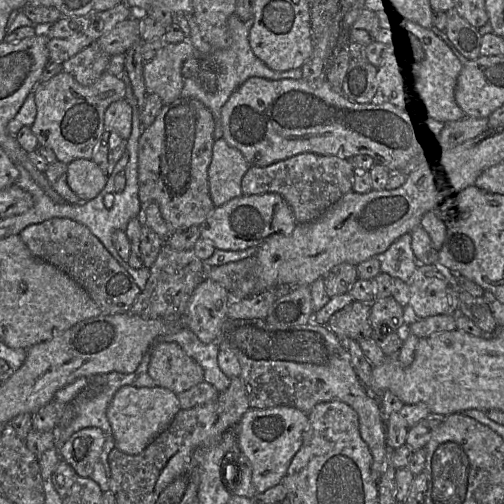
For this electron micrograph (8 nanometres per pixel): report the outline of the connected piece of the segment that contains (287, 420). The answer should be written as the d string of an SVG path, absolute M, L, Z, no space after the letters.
M287 406L250 408L242 416L237 426L238 448L251 462L252 483L257 493L282 483L293 457L301 447L307 422L306 413Z

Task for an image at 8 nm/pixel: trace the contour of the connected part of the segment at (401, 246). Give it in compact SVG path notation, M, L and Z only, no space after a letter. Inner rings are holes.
M410 233L400 236L385 252L375 258L380 262L381 272L406 283L419 264L412 251Z

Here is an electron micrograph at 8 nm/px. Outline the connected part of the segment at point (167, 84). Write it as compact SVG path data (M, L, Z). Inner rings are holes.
M189 42L161 43L157 54L143 65L143 77L148 94L157 94L163 105L181 96L184 77L183 63L188 58L204 58Z

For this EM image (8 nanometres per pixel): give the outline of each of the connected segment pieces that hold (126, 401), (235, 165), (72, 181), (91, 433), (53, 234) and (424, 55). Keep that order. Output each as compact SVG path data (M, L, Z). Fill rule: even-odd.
M122 386L113 396L107 418L112 428L115 447L120 451L137 455L141 453L173 421L180 410L177 394L162 387Z
M223 137L214 140L212 159L208 168L208 183L215 207L243 195L241 180L249 167L242 153L230 146Z
M76 159L67 164L67 183L83 201L95 198L104 189L107 177L91 159Z
M83 428L75 432L59 449L61 460L67 462L81 477L90 477L99 461L105 442L100 428Z
M51 218L27 226L18 236L35 258L62 270L84 288L103 315L129 312L142 291L97 237L79 222L68 218Z
M392 18L388 29L389 44L396 50L405 65L413 86L429 112L440 121L450 122L465 117L455 101L457 77L462 63L449 47L430 29L407 18Z

